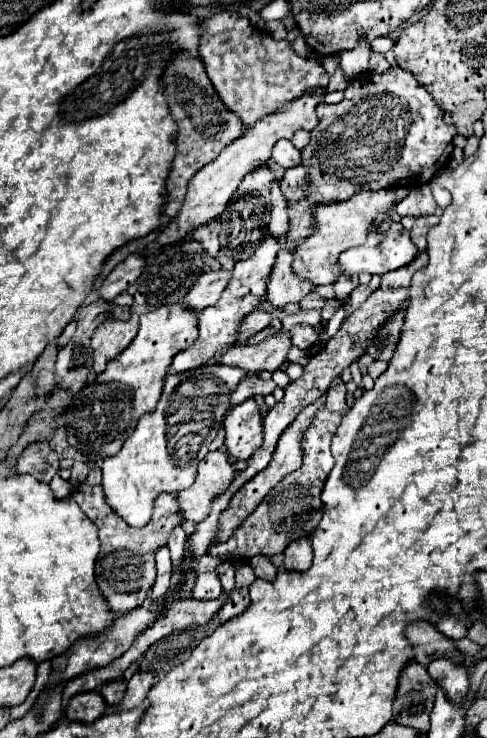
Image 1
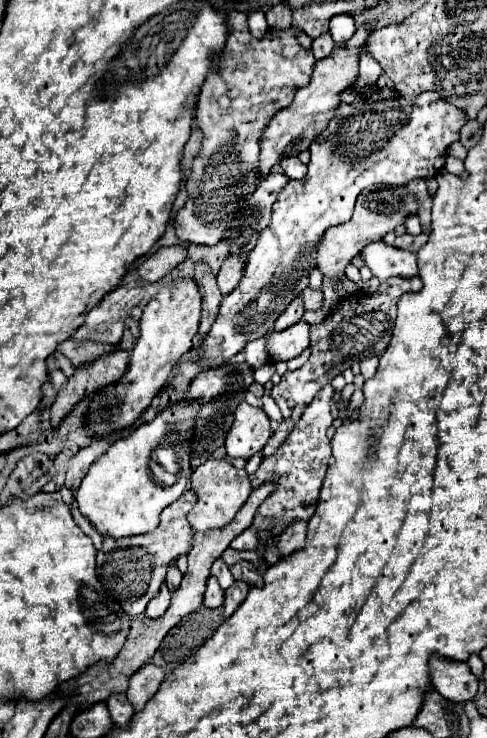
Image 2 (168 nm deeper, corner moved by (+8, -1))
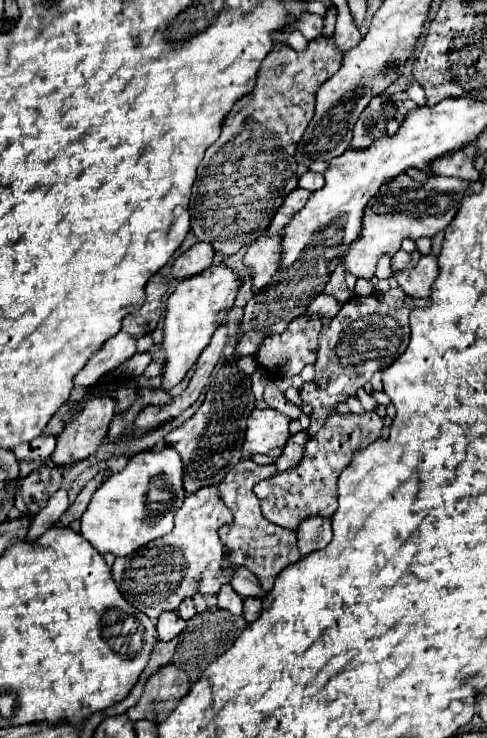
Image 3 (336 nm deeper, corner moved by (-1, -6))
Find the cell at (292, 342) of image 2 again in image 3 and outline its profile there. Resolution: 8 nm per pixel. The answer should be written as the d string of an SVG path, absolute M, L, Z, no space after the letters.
M295 317L295 321L291 321L287 325L287 329L279 335L269 335L263 339L263 343L259 345L257 353L255 353L255 361L257 365L271 377L271 379L279 379L279 377L293 377L299 375L301 369L305 365L313 365L317 361L317 349L319 349L319 331L321 331L323 323L321 317Z

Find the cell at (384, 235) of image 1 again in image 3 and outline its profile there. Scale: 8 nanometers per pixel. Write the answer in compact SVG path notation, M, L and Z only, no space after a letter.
M425 255L419 259L417 267L405 269L401 273L395 273L395 279L399 281L399 287L409 293L409 297L429 297L431 295L431 285L439 275L439 265L437 257Z

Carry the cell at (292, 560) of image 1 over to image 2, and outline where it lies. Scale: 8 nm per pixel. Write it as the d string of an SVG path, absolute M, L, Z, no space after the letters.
M294 522L290 524L282 536L278 538L278 550L282 558L288 558L290 554L294 554L296 550L300 550L304 546L306 540L306 522Z

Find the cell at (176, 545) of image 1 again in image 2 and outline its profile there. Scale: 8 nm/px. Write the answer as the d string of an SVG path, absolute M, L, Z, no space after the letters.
M170 564L170 566L168 566L168 574L166 574L166 584L168 584L170 592L172 592L174 588L178 588L180 576L182 576L182 572L178 570L178 566L176 566L176 564Z

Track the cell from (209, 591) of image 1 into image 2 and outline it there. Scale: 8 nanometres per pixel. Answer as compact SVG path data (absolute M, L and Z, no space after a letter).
M210 576L208 582L206 582L204 606L206 606L206 608L218 608L218 606L222 606L222 600L224 600L224 590L220 588L218 580L216 580L214 576Z

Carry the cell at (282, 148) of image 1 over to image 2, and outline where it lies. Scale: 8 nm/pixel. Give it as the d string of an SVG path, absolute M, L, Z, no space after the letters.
M290 156L290 158L282 158L280 160L280 168L288 178L300 178L306 176L306 164L302 164L298 158Z

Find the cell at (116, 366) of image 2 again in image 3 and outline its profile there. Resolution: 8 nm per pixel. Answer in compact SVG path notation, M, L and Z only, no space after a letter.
M109 397L87 399L79 419L67 423L63 433L57 437L57 447L51 455L51 463L65 467L91 457L107 435L109 423L113 419L113 409L115 401Z

